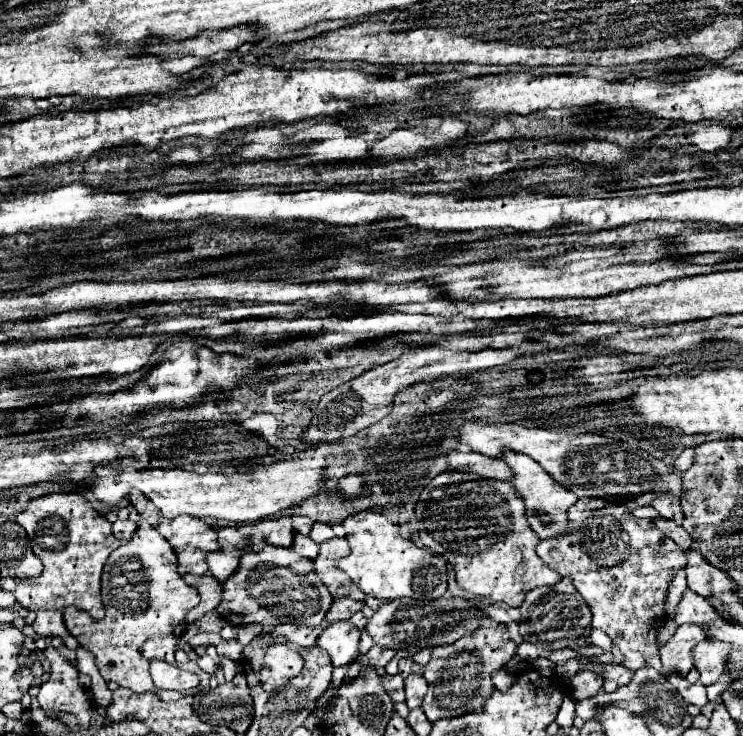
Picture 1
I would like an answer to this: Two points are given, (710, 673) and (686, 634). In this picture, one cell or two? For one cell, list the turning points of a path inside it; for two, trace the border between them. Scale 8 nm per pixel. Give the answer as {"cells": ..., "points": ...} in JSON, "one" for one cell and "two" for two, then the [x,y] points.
{"cells":"two","points":[[694,667],[693,652],[695,645],[698,645],[701,641],[706,641],[710,638]]}

